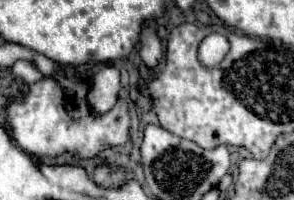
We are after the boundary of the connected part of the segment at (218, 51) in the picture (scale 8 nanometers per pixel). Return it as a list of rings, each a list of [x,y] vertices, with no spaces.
[[[209,35],[203,39],[201,47],[199,47],[199,59],[201,63],[205,63],[205,67],[215,67],[217,63],[221,63],[221,59],[227,55],[229,51],[229,41],[223,35]]]

